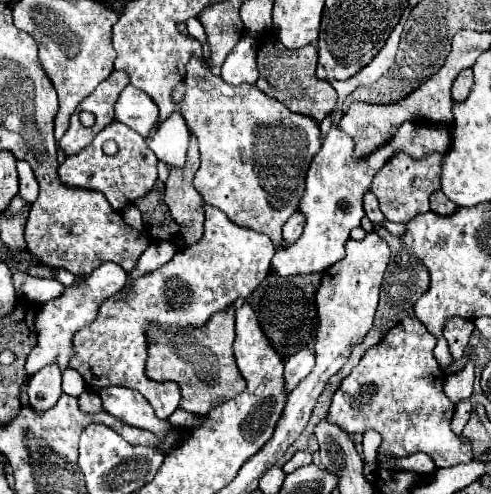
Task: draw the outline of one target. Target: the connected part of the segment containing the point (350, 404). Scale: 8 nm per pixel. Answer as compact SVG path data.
M405 317L399 325L371 347L359 365L341 381L329 407L327 421L345 433L365 433L369 429L381 433L381 455L407 457L417 451L427 453L437 467L469 463L471 447L451 431L455 405L443 391L445 373L433 357L433 335L415 317Z

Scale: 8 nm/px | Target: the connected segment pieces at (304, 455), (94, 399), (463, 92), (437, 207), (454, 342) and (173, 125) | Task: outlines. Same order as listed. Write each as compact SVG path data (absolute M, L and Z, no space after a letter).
M297 451L281 469L283 469L285 473L293 473L297 467L309 465L309 463L311 463L311 453L307 453L307 451Z
M84 391L78 399L79 407L84 413L94 414L103 410L102 401L95 393Z
M472 68L465 69L459 75L457 75L455 81L453 81L453 87L451 87L451 93L453 93L453 101L463 101L471 89L471 85L474 83Z
M441 189L431 195L431 211L439 213L439 215L451 215L455 209L457 209L457 205L453 205L453 201L449 201Z
M453 317L453 321L449 321L449 325L445 325L445 339L449 343L449 351L453 355L453 361L463 357L473 329L475 329L473 321L465 321L461 317Z
M183 85L177 87L173 93L173 99L177 103L177 109L173 111L173 115L167 121L163 121L157 135L147 141L153 153L159 157L159 161L167 163L169 167L185 165L185 153L189 145L189 127L185 125L185 119L181 117L181 111L179 111L181 91L185 91Z

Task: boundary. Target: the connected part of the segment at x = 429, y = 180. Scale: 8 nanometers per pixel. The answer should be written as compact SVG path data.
M433 153L429 157L423 157L419 161L413 161L411 157L397 155L377 177L373 179L371 193L377 197L379 206L385 218L392 222L405 224L413 219L413 215L425 213L429 209L429 195L441 187L439 173L441 173L441 157L439 153Z

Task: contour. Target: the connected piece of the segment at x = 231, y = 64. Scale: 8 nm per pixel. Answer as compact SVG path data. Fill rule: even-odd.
M245 35L235 45L235 49L227 55L225 63L221 65L221 77L229 85L241 85L241 83L255 83L259 77L257 63L255 63L255 39Z

